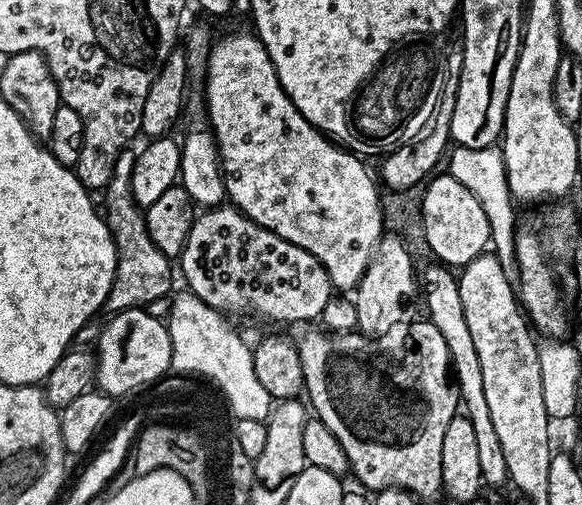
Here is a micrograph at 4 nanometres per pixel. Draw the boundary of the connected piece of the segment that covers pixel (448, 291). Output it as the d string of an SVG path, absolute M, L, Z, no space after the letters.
M432 263L425 273L423 270L422 305L423 301L428 308L427 320L432 321L434 327L438 327L438 332L446 343L450 373L454 378L463 412L474 427L474 436L478 442L478 464L482 467L482 482L485 486L507 486L509 480L506 459L502 455L502 443L494 432L494 423L490 419L490 406L486 404L486 395L482 391L482 367L478 360L478 350L474 348L474 339L470 335L470 327L466 327L466 311L462 311L462 295L457 274L440 263Z

